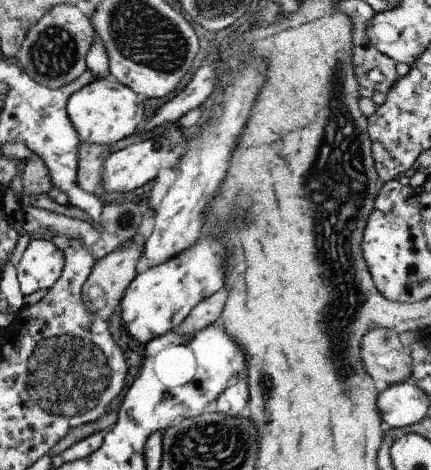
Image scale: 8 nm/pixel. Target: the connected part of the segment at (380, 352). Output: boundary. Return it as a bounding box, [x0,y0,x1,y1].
[361,328,412,386]

